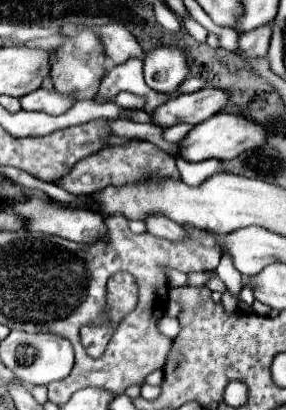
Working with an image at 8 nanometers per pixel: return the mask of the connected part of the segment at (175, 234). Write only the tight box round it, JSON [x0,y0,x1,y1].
[145,215,189,241]

